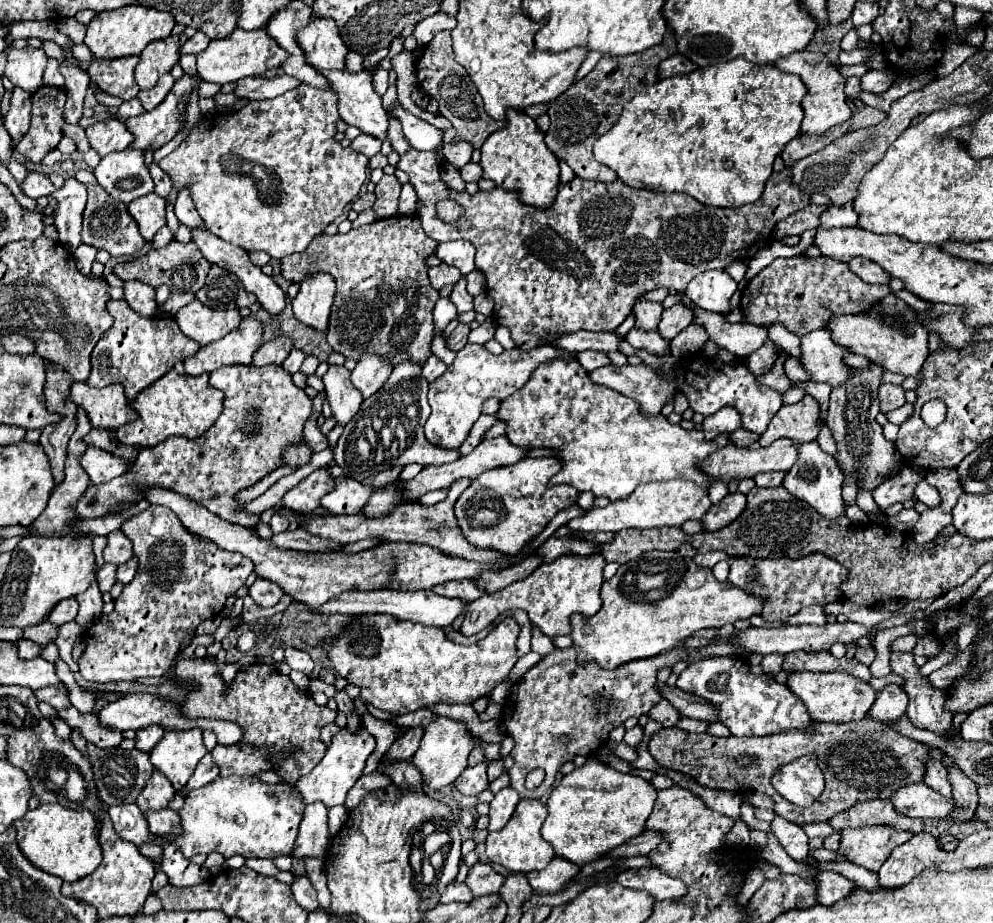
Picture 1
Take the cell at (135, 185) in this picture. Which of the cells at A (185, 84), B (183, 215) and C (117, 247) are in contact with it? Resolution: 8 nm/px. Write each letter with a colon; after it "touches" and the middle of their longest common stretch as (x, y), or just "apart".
A: touches (136, 149)
B: apart
C: touches (106, 190)

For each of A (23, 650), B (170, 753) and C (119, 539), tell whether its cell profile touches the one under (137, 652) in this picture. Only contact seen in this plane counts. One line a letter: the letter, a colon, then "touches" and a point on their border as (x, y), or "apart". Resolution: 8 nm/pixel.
A: apart
B: apart
C: touches (130, 541)

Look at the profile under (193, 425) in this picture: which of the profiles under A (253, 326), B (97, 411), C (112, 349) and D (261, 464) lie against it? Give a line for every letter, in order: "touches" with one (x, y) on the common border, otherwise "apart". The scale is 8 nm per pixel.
A: touches (196, 375)
B: touches (133, 420)
C: touches (150, 384)
D: touches (205, 430)

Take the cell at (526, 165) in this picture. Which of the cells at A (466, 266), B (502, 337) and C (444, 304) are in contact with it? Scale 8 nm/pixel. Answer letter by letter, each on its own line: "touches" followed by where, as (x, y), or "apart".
A: apart
B: apart
C: apart

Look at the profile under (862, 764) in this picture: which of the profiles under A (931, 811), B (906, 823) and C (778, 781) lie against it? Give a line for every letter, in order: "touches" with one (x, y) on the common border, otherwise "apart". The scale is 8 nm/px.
A: touches (905, 787)
B: touches (858, 803)
C: touches (794, 760)

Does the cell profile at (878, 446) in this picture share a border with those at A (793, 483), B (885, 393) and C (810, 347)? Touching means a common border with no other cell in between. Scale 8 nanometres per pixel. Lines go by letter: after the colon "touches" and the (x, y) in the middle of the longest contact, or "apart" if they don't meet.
A: touches (838, 465)
B: touches (878, 397)
C: touches (844, 381)

